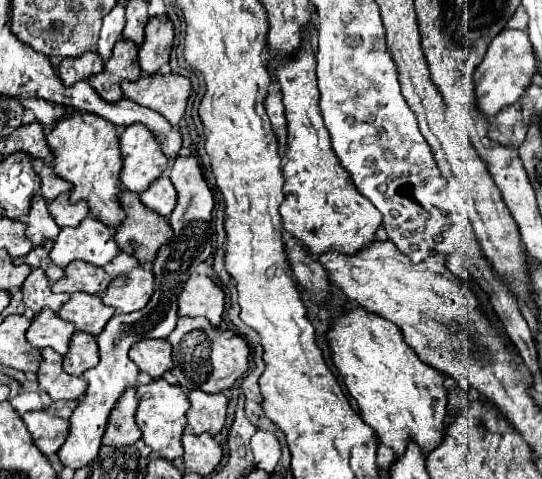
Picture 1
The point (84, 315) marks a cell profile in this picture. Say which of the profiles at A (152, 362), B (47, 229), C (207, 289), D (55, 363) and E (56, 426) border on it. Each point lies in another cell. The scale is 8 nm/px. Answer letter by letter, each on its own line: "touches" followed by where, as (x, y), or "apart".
A: apart
B: apart
C: apart
D: apart
E: apart

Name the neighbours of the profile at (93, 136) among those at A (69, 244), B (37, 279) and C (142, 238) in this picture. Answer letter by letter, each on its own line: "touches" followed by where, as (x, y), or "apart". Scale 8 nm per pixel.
A: touches (105, 223)
B: apart
C: touches (120, 207)

